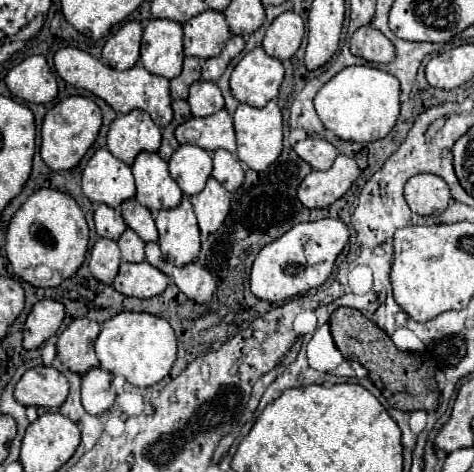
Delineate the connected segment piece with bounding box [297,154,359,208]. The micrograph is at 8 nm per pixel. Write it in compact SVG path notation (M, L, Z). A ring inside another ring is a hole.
M339 154L329 170L313 170L297 188L297 198L307 208L325 208L341 198L357 180L359 168L353 158Z

